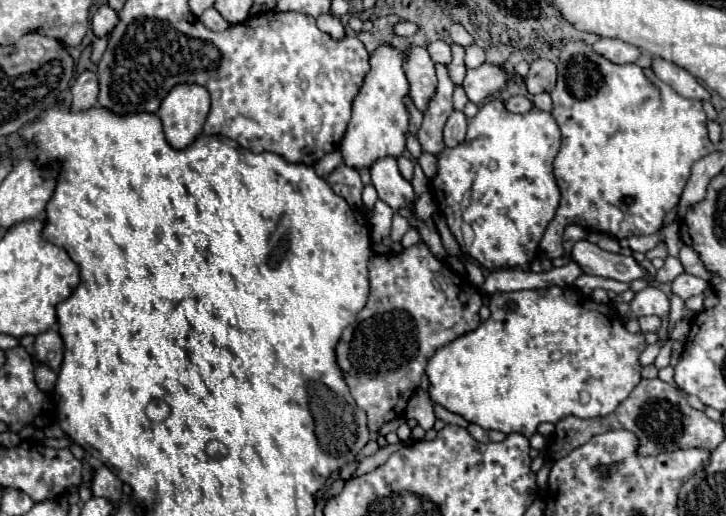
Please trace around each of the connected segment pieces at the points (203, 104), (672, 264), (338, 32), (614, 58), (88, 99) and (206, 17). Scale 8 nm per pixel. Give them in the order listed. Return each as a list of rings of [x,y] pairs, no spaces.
[[[179,84],[165,96],[157,116],[163,122],[163,132],[165,132],[167,142],[171,144],[171,148],[183,150],[183,148],[191,146],[201,136],[209,108],[211,108],[209,92],[203,86],[197,86],[197,84]]]
[[[669,256],[667,260],[665,260],[665,264],[663,264],[663,268],[661,270],[657,270],[657,274],[655,274],[655,280],[657,282],[673,282],[679,274],[683,274],[685,270],[683,270],[683,264],[679,262],[679,258],[673,258],[673,256]]]
[[[321,14],[321,16],[317,18],[317,26],[319,26],[323,32],[331,34],[333,38],[343,38],[343,36],[345,36],[341,22],[339,22],[335,16],[331,16],[331,14]]]
[[[599,38],[591,48],[595,48],[595,52],[599,52],[603,58],[607,58],[615,64],[635,62],[641,56],[641,50],[637,46],[631,46],[617,38]]]
[[[85,70],[71,86],[71,110],[81,112],[97,106],[97,94],[99,94],[97,74],[91,70]]]
[[[215,8],[205,10],[205,12],[199,16],[199,20],[201,20],[209,30],[225,30],[225,28],[229,28],[229,22],[225,22],[223,16],[221,16]]]

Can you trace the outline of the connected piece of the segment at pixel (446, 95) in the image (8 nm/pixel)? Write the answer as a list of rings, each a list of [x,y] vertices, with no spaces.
[[[435,64],[435,68],[437,68],[437,80],[439,80],[437,92],[429,100],[429,106],[423,112],[423,124],[417,132],[423,152],[429,152],[429,154],[439,154],[445,148],[443,126],[449,114],[453,112],[451,98],[453,98],[453,88],[455,88],[455,84],[449,78],[447,68],[443,64]]]

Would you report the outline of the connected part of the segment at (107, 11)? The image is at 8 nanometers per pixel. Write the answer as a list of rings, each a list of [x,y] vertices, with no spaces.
[[[99,6],[91,18],[91,28],[97,38],[107,38],[119,24],[119,14],[111,6]]]

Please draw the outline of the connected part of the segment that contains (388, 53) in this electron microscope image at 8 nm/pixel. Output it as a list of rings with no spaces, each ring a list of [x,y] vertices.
[[[385,44],[379,46],[371,54],[371,70],[365,76],[363,88],[353,100],[353,116],[341,140],[341,154],[347,166],[361,170],[371,168],[371,164],[383,156],[399,158],[399,154],[405,150],[405,132],[409,122],[409,112],[403,104],[403,96],[407,92],[409,82],[403,72],[403,52]]]

